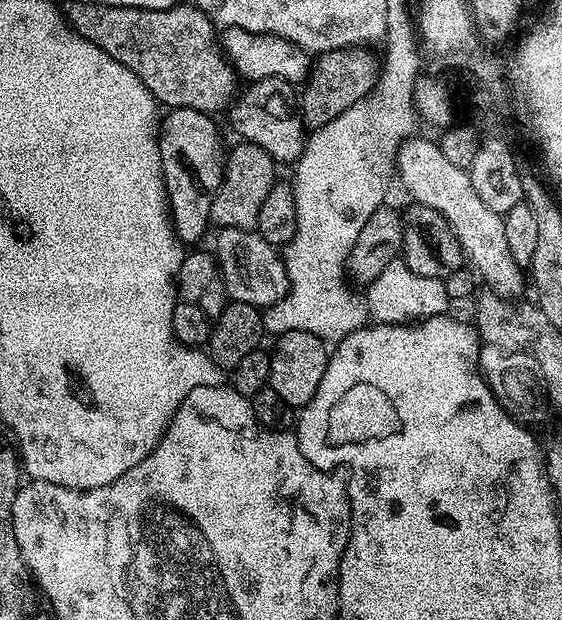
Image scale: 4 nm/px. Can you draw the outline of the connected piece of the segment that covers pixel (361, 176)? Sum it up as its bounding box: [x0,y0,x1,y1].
[262,99,407,341]

